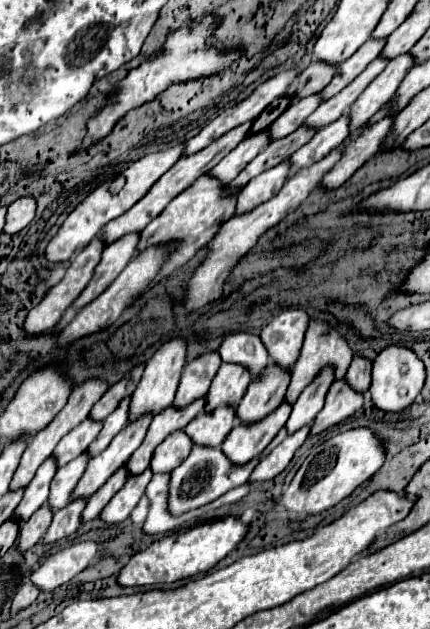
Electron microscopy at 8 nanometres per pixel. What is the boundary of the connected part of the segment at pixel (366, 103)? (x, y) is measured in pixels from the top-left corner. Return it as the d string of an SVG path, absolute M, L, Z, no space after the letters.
M404 53L402 57L396 57L386 65L386 69L364 89L364 93L350 107L348 111L350 131L364 127L372 119L372 115L378 113L390 101L390 97L396 93L400 81L406 77L410 67L412 67L412 61L408 53Z

